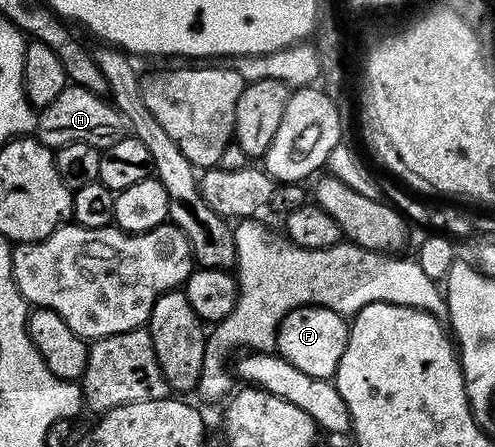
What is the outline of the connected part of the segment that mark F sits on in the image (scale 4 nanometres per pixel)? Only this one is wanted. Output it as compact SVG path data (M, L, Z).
M303 305L287 313L280 321L276 329L275 352L298 367L298 371L314 375L314 379L326 381L335 378L342 351L346 351L348 326L345 314L335 313L321 305Z

